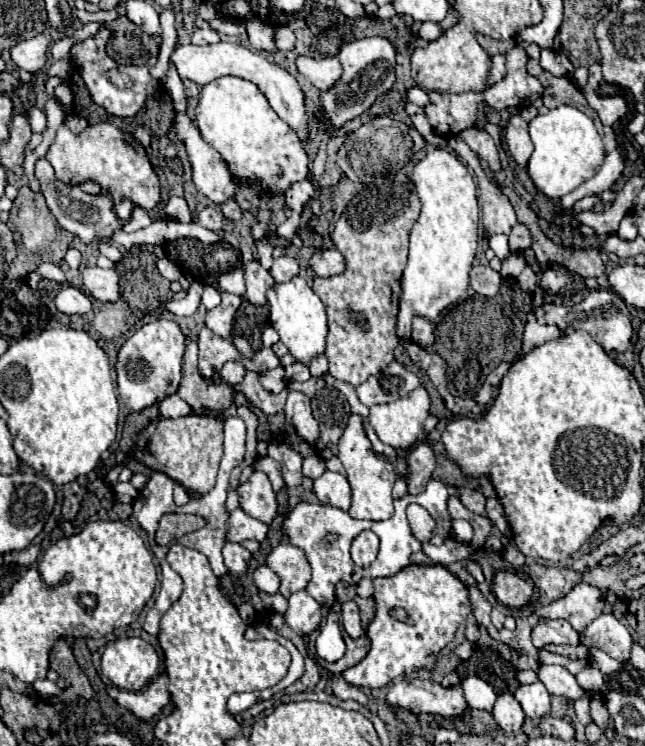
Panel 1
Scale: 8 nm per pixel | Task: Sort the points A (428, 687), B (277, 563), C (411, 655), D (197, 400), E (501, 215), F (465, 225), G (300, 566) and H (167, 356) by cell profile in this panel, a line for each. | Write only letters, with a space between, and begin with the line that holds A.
A
B G
C
D
E
F
H

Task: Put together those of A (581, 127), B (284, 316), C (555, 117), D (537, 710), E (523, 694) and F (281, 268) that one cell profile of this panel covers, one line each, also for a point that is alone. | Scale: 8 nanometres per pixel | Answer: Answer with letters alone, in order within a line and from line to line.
A C
B
D E
F

